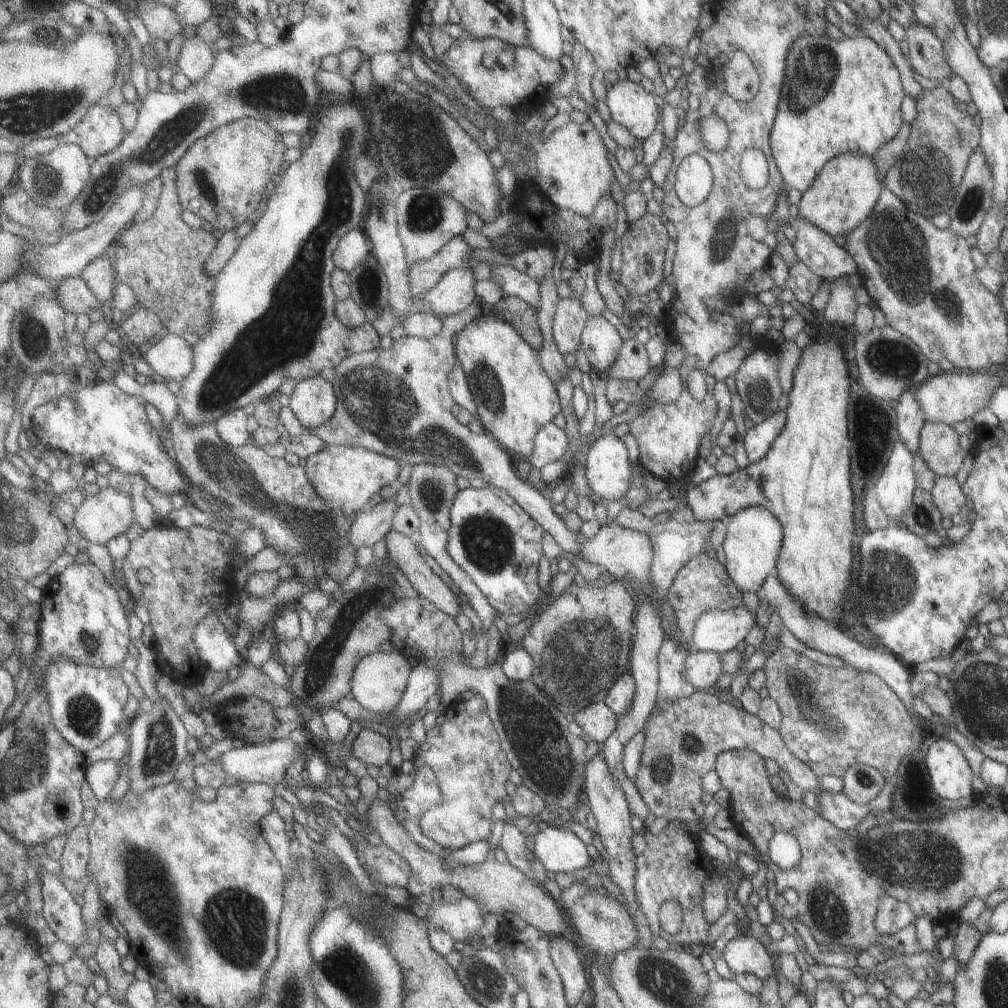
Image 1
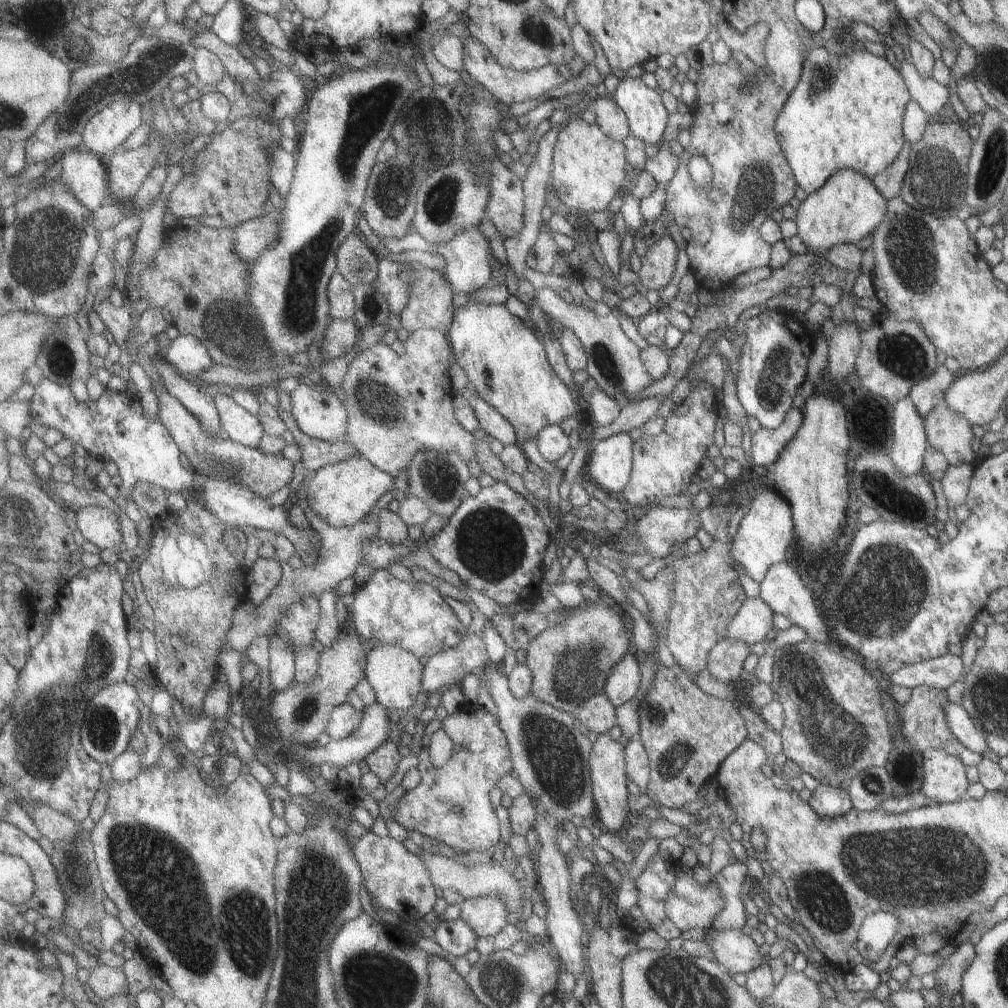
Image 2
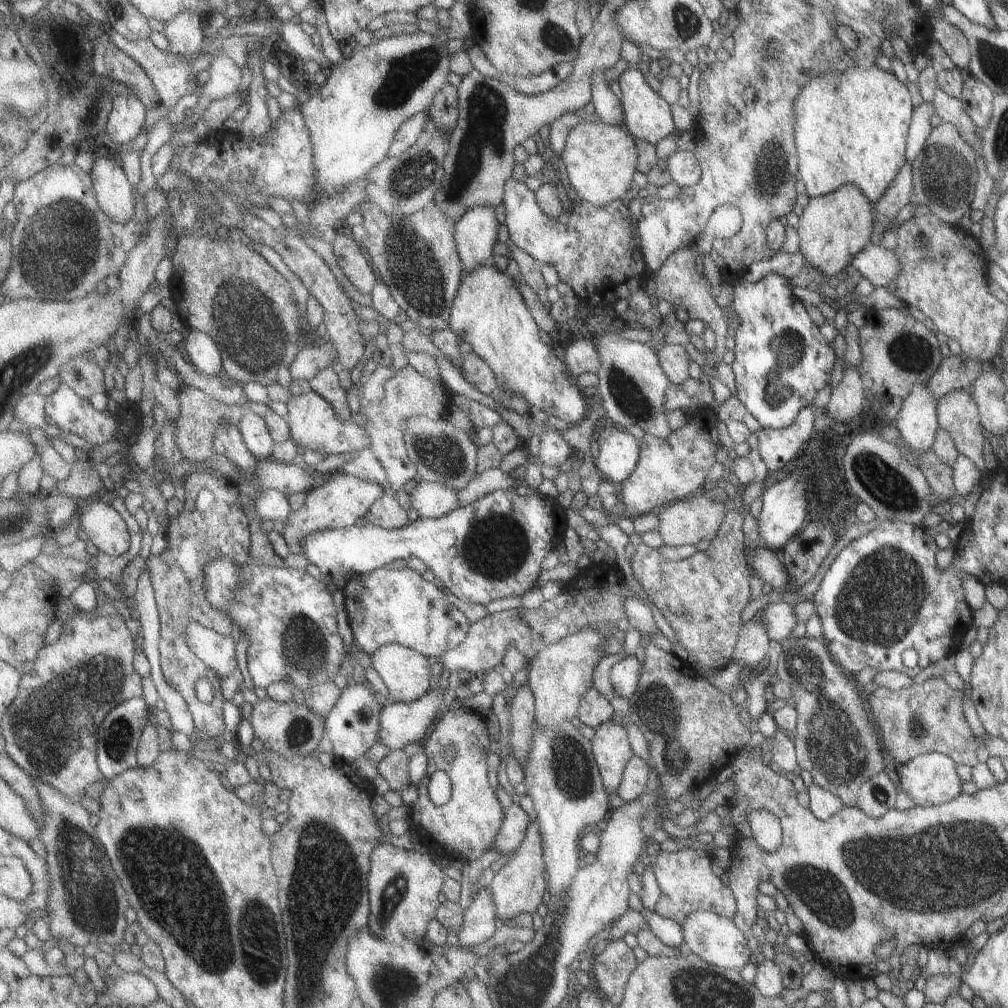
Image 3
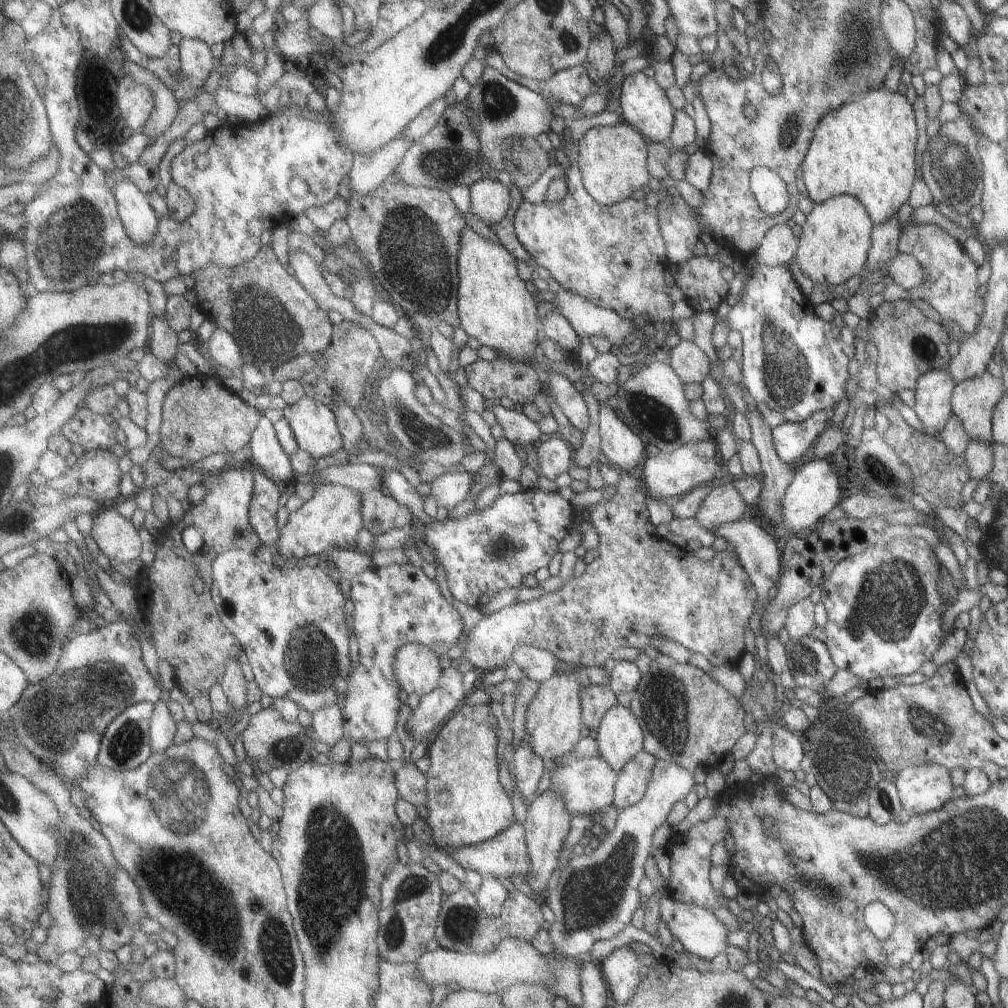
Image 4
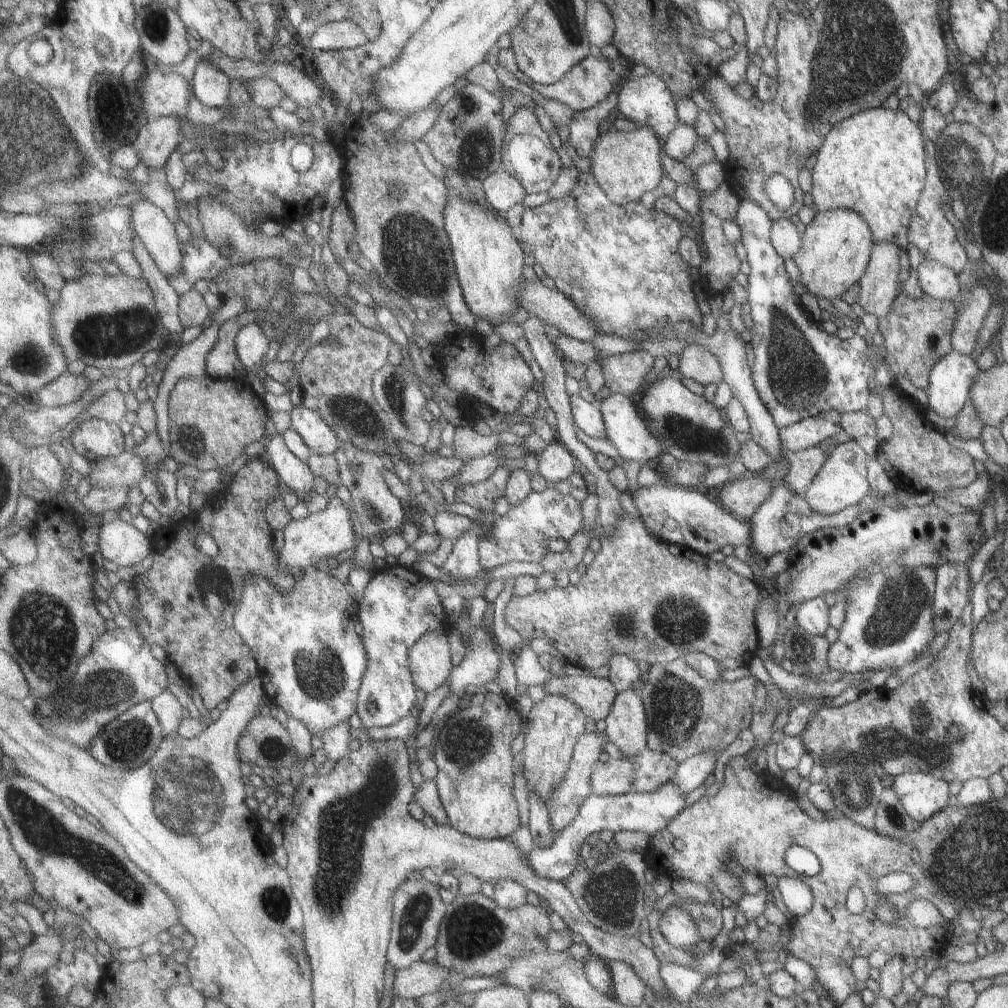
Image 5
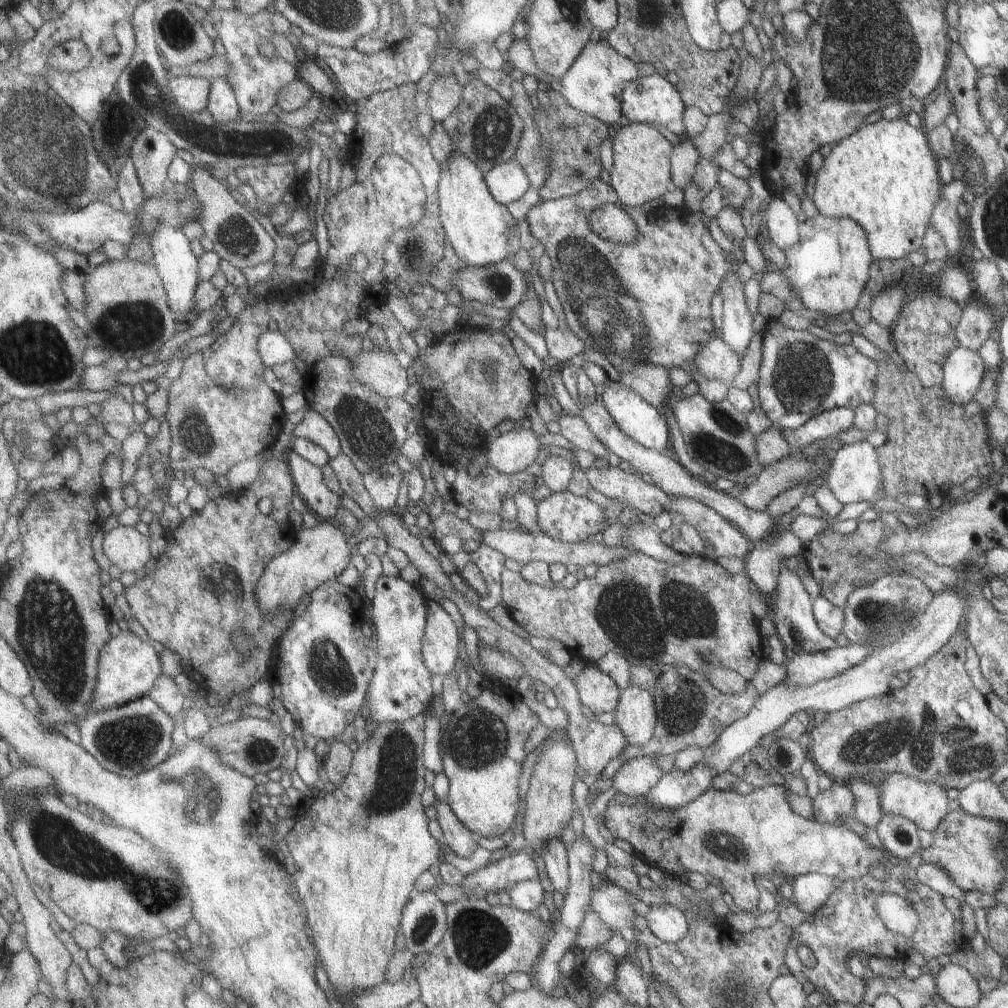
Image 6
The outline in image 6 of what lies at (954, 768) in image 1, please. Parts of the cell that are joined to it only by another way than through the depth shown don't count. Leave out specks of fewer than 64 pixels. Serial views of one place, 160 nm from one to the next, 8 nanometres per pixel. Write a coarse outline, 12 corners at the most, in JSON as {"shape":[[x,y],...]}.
{"shape":[[893,773],[879,808],[933,832],[948,811],[946,790]]}

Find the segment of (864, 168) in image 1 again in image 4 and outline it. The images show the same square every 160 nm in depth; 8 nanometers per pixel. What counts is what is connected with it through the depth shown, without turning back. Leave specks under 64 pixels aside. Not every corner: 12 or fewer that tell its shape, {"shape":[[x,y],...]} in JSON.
{"shape":[[841,194],[813,208],[793,261],[811,283],[843,284],[865,264],[871,226]]}

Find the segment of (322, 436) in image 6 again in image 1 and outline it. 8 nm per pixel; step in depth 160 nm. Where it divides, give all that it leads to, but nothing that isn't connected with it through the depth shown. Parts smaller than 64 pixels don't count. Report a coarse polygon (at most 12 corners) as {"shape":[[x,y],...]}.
{"shape":[[319,375],[299,381],[289,407],[307,430],[337,410],[333,384]]}

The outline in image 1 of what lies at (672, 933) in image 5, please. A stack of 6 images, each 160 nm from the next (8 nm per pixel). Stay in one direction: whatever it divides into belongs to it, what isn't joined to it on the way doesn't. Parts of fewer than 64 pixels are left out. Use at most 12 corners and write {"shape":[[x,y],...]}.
{"shape":[[737,935],[723,958],[734,974],[774,974],[772,957],[753,937]]}

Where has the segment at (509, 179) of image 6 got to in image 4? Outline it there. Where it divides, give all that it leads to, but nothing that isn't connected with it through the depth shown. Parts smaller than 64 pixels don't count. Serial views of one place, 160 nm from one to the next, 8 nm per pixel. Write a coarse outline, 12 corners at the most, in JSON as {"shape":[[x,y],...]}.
{"shape":[[496,179],[470,187],[470,211],[489,227],[504,220],[511,190]]}

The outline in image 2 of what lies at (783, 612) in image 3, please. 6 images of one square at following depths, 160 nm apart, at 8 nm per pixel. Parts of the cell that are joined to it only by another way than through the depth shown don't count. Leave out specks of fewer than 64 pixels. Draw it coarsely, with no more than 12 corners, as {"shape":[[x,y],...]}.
{"shape":[[750,598],[729,622],[725,639],[751,646],[773,628],[772,610]]}

